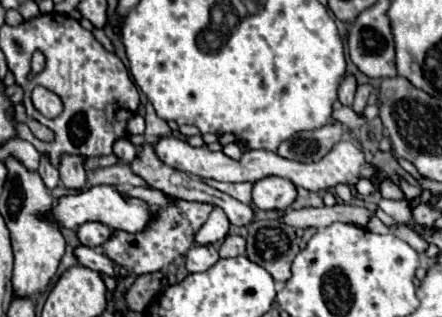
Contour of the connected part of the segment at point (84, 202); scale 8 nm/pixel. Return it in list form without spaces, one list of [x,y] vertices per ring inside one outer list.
[[[92,186],[88,190],[80,190],[76,194],[62,196],[54,202],[50,214],[52,214],[54,222],[64,228],[76,228],[84,222],[102,222],[110,228],[118,228],[118,230],[126,230],[126,232],[144,230],[146,222],[150,220],[150,208],[146,202],[126,198],[126,194],[114,186]]]

